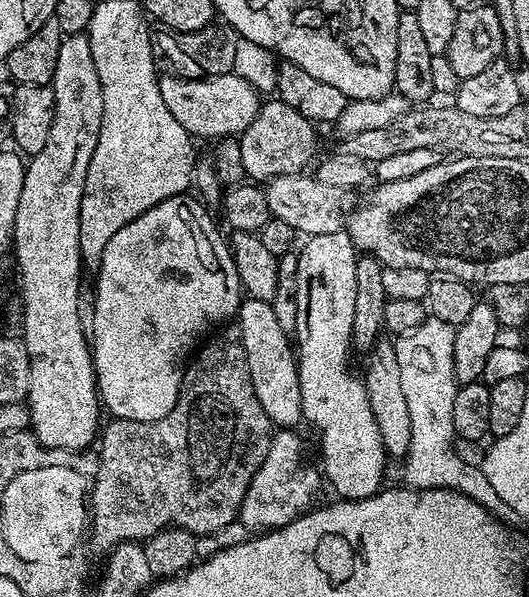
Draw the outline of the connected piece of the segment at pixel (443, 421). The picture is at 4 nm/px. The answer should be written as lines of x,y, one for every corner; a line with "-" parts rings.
430,316
418,328
397,335
392,342
400,363
400,381
408,399
408,413
412,416
412,444
404,459
406,478
410,481
407,483
420,490
455,490
498,516
504,507
492,484
488,484
488,476
484,476
481,468
466,466
456,449
452,400
459,383
454,381
452,364
454,331
455,327

